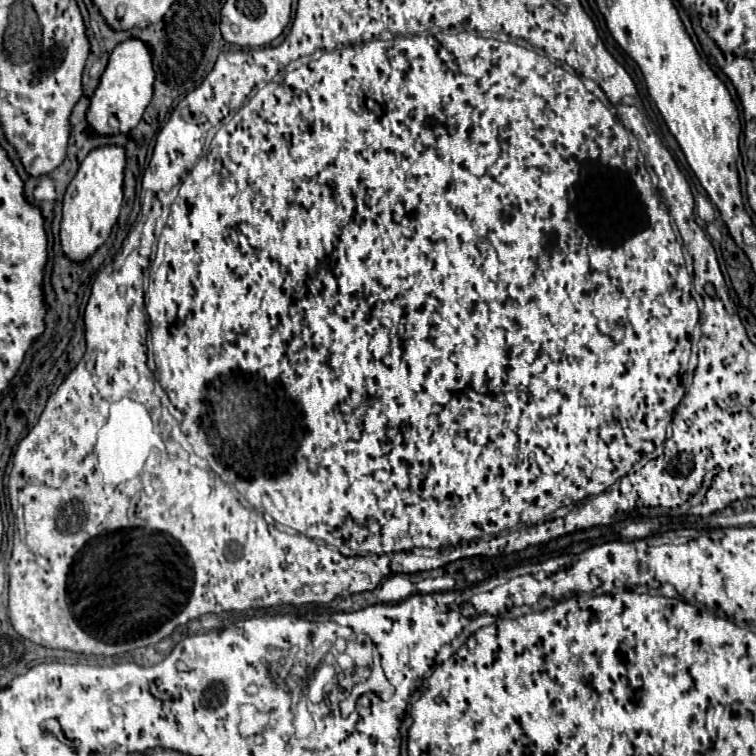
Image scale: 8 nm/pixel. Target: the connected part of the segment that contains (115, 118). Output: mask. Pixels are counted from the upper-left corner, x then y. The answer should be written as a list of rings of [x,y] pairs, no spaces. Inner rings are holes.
[[[129,38],[115,46],[111,52],[109,64],[99,80],[99,86],[91,98],[91,106],[87,110],[87,122],[93,132],[97,134],[117,134],[117,132],[129,132],[135,128],[149,106],[153,98],[153,52],[145,48],[143,40]],[[113,114],[113,116],[111,116]]]

